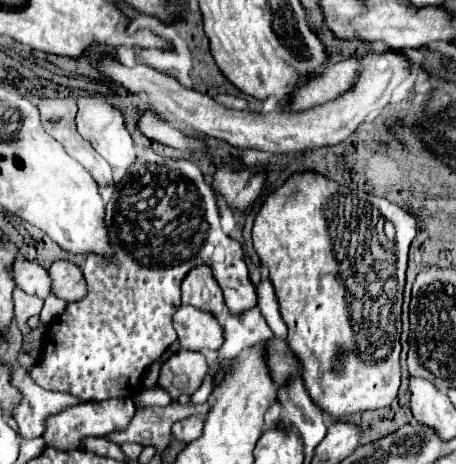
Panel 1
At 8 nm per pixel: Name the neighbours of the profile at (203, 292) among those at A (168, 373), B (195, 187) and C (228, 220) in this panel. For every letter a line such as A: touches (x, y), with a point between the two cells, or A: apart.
A: apart
B: touches (213, 277)
C: apart

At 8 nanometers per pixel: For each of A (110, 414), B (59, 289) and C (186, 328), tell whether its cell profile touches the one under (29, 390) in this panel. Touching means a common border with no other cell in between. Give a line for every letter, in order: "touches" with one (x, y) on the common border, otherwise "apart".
A: touches (56, 413)
B: apart
C: apart

